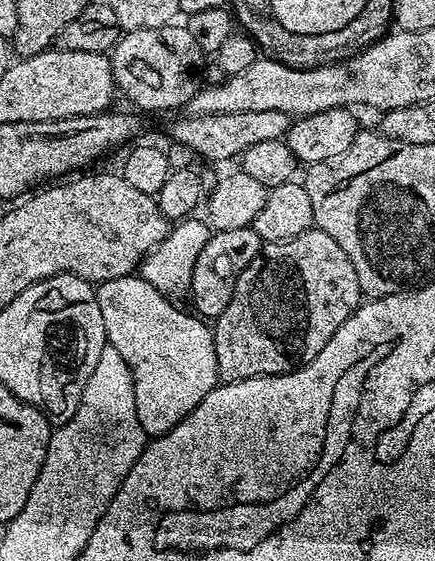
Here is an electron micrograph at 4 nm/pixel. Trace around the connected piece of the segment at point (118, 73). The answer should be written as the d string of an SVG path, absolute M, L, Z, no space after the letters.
M170 24L159 28L143 28L122 33L116 46L111 51L113 77L116 85L141 110L173 110L176 106L184 107L199 89L197 69L201 66L203 55L195 36L184 25Z

